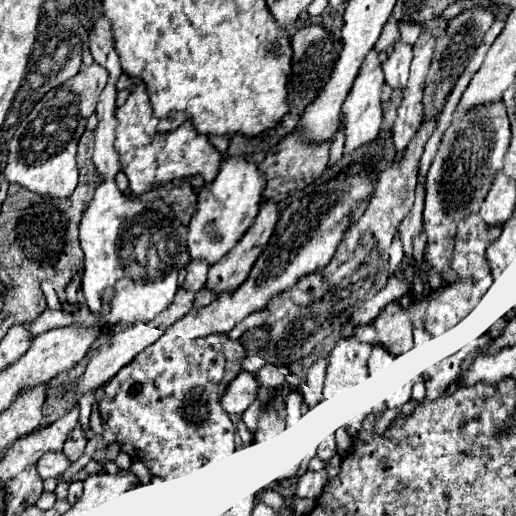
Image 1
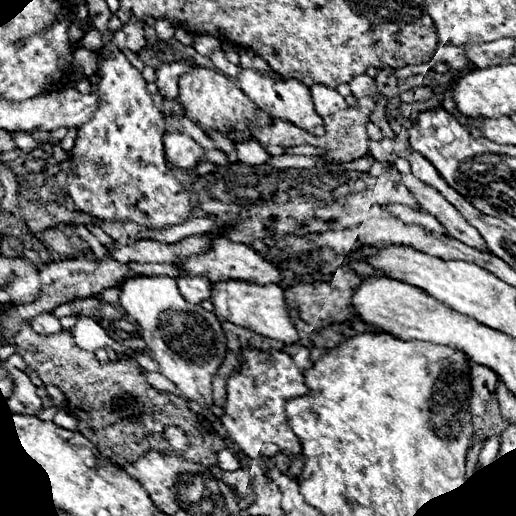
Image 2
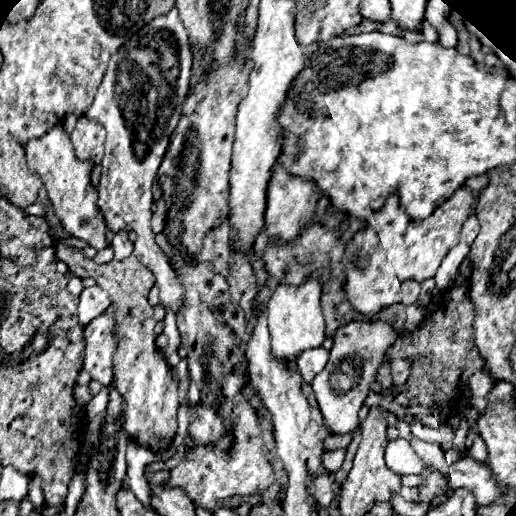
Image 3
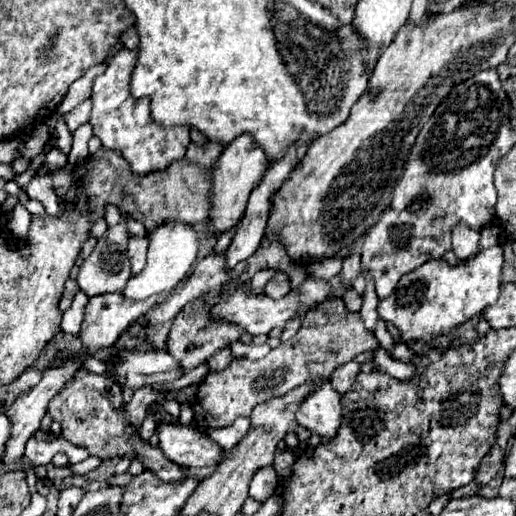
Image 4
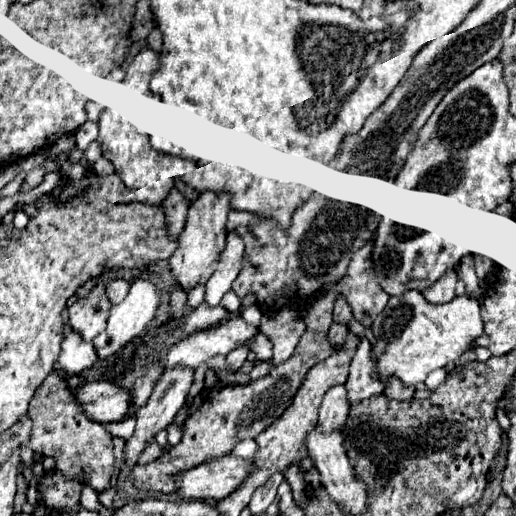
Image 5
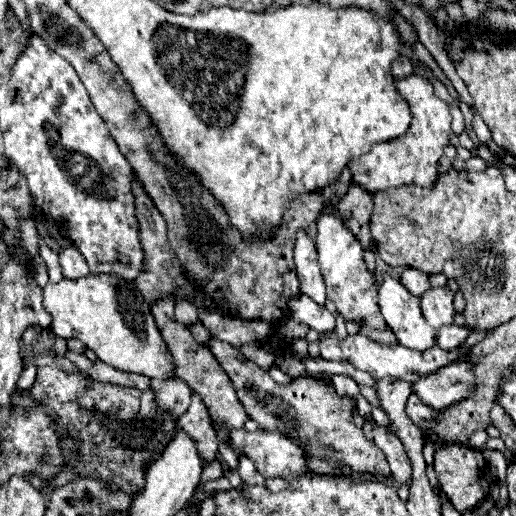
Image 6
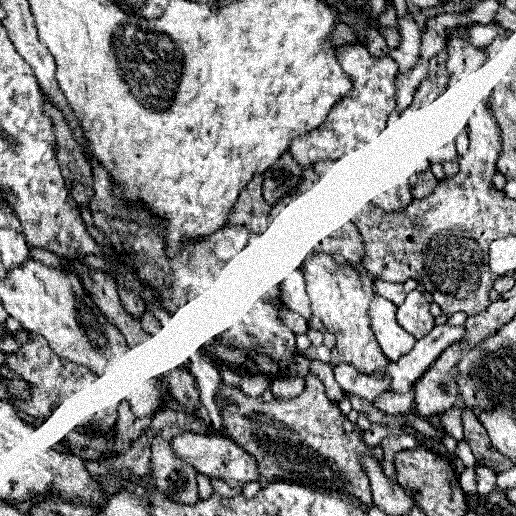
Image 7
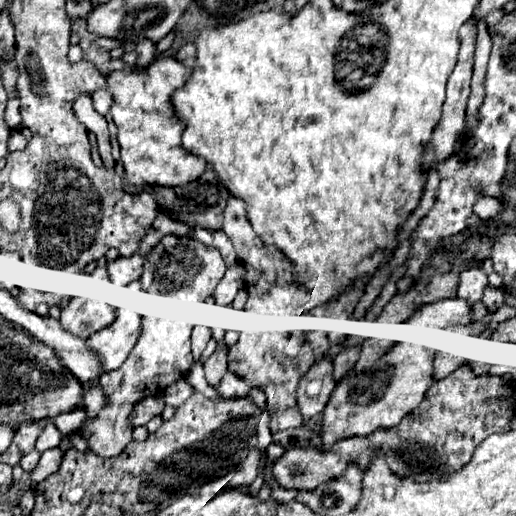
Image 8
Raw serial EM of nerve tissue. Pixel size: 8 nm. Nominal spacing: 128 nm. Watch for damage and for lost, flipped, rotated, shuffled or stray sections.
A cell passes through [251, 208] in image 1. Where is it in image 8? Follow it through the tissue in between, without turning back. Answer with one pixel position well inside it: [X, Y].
[113, 345]

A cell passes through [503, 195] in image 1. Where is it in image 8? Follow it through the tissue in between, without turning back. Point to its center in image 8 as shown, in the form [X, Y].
[472, 282]

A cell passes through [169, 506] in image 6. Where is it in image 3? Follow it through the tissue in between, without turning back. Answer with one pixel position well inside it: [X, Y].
[99, 344]

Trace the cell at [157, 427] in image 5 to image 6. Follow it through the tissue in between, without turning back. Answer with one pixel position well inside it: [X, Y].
[385, 440]

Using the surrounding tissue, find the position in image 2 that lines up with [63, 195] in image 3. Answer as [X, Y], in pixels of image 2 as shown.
[452, 76]

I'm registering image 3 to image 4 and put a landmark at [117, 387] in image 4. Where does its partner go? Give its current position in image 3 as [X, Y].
[248, 487]

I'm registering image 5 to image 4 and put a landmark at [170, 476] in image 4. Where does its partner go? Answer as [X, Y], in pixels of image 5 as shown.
[163, 514]

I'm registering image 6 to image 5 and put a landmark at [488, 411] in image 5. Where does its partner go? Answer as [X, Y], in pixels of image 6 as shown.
[32, 385]

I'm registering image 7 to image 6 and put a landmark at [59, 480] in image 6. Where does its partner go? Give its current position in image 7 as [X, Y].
[23, 485]

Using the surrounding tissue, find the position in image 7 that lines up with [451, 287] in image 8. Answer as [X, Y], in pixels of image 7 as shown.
[30, 255]

